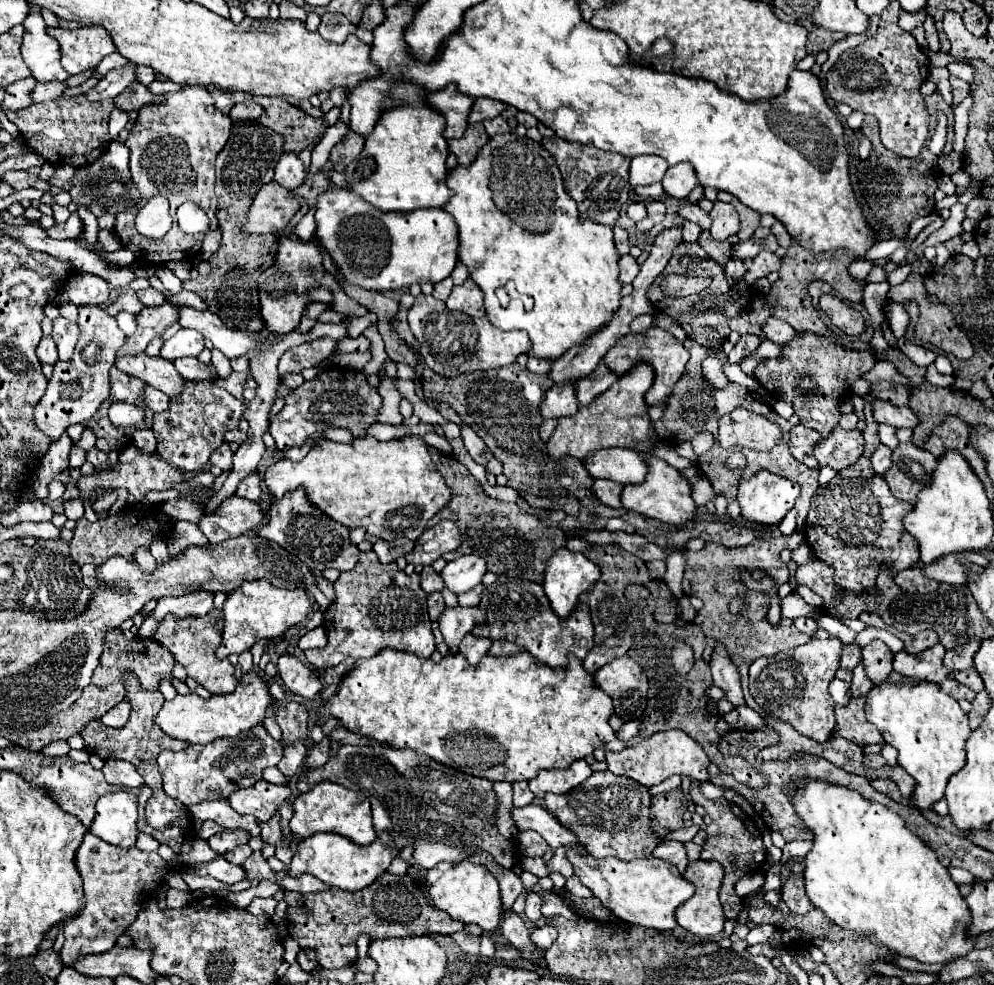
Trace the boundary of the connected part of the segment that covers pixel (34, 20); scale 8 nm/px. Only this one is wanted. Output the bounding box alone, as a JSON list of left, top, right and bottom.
[22,6,69,82]

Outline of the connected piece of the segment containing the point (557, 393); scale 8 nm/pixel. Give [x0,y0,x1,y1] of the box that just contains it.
[540,384,578,418]

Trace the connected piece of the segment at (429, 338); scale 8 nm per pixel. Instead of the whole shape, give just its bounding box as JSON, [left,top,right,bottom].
[408,294,530,378]

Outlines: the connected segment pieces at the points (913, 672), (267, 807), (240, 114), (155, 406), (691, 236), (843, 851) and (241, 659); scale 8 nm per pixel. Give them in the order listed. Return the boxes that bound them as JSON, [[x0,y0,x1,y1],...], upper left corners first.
[[894,644,950,682],[228,780,292,822],[230,100,262,122],[144,386,170,412],[682,220,702,242],[790,778,974,964],[236,650,252,678]]

